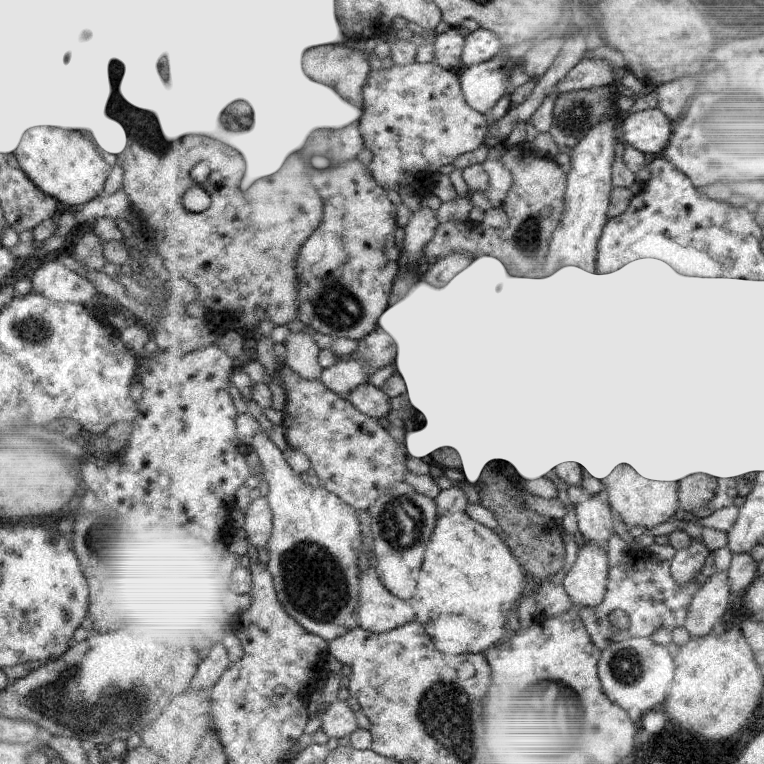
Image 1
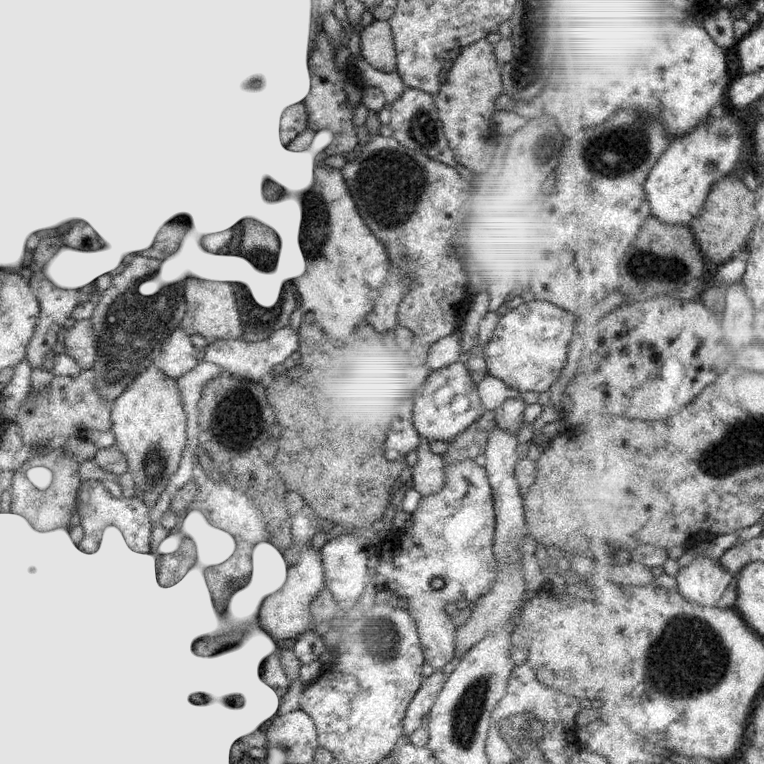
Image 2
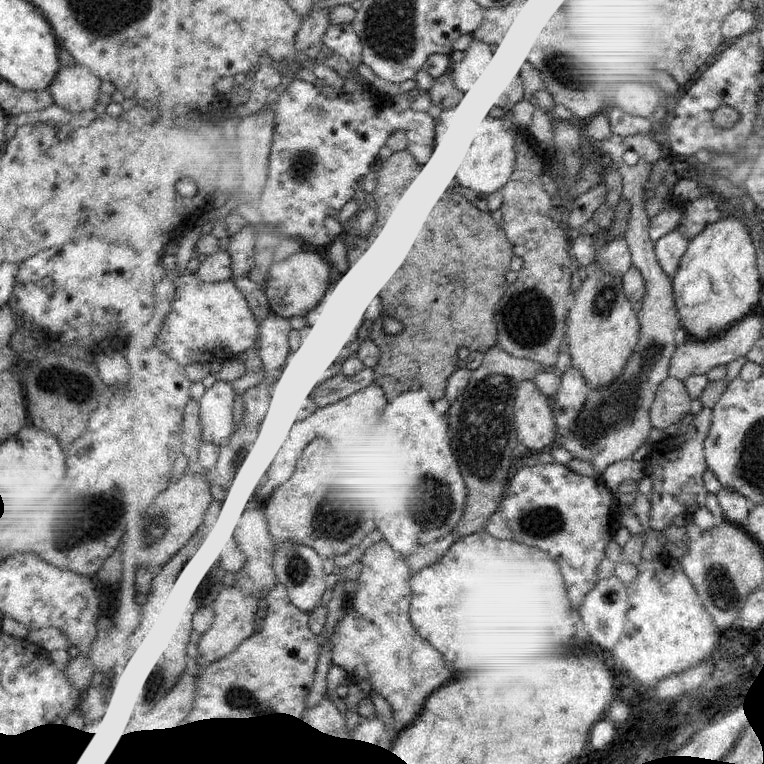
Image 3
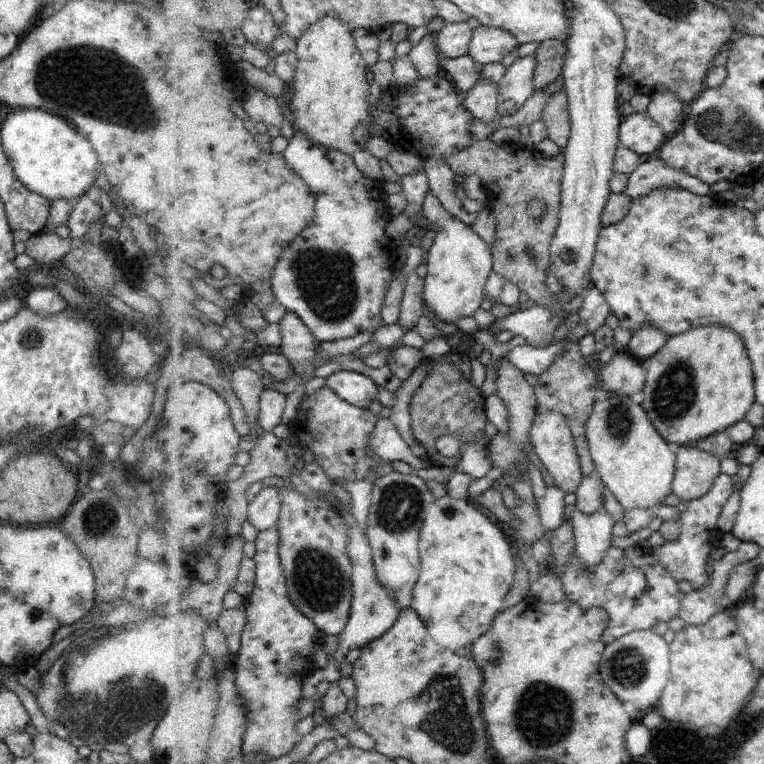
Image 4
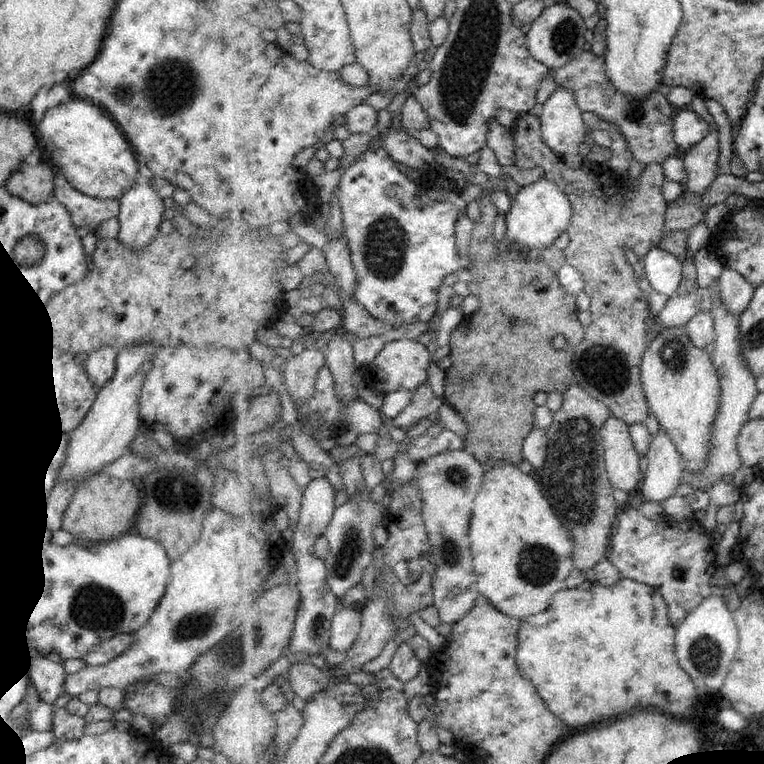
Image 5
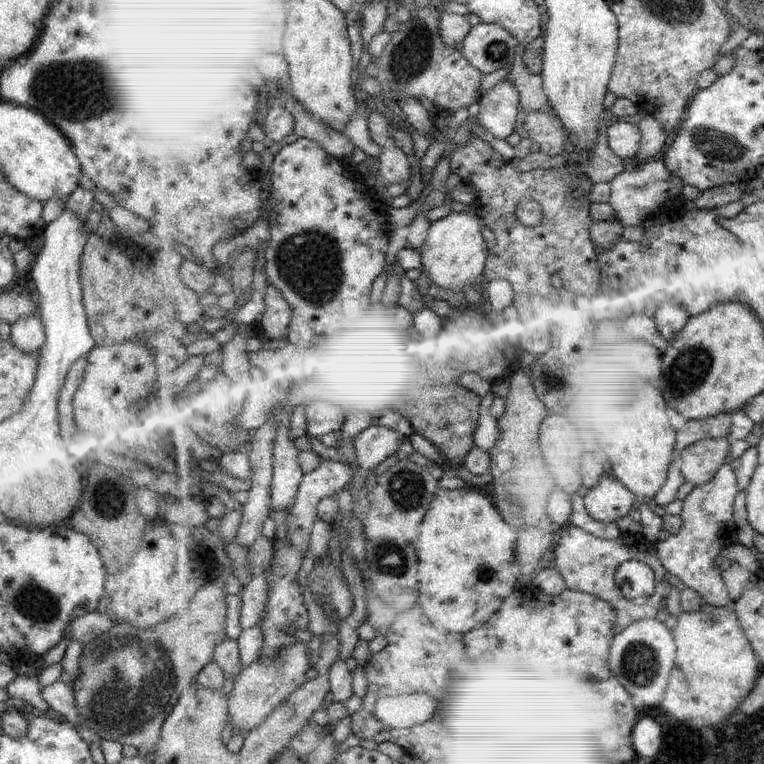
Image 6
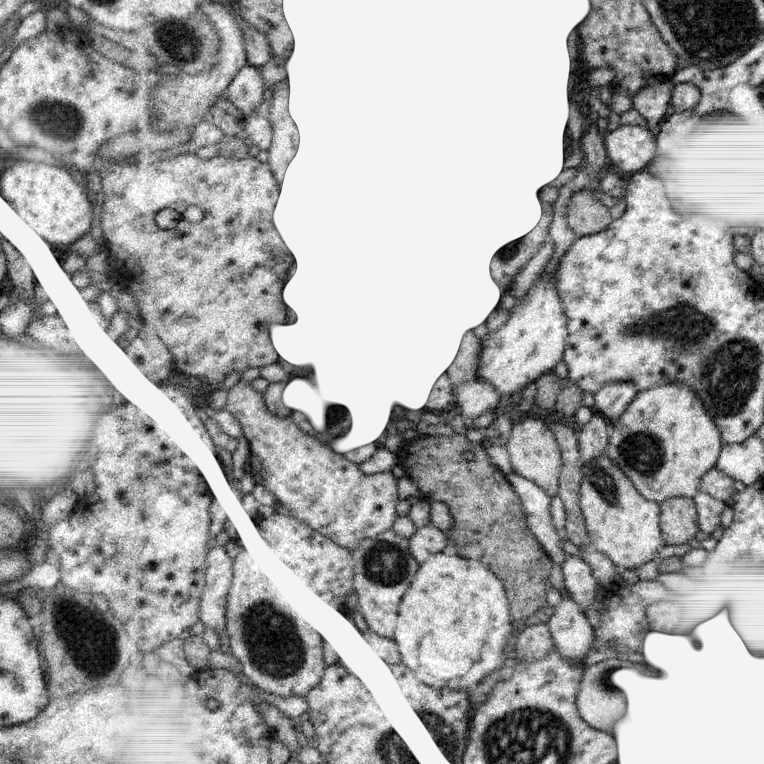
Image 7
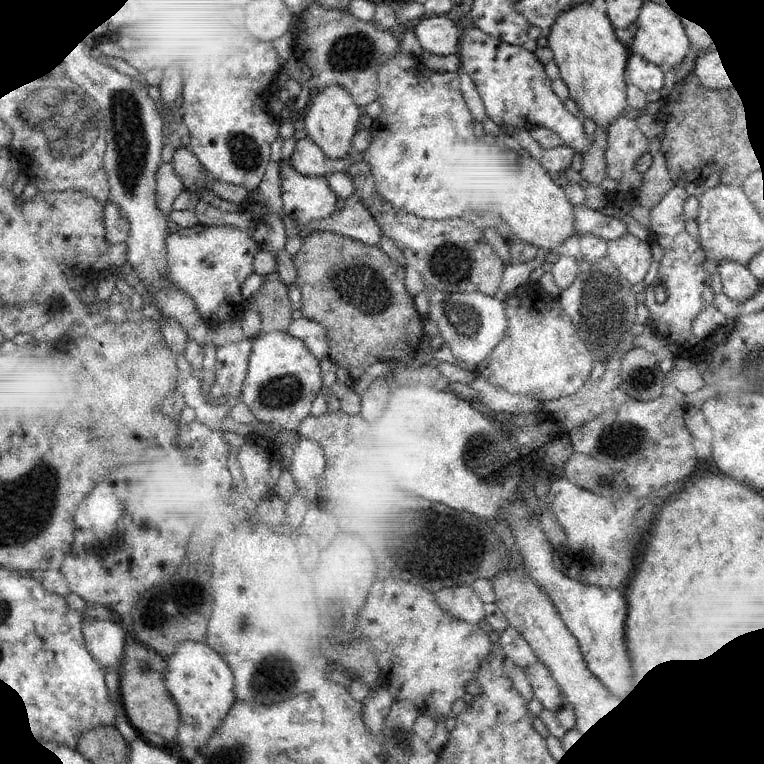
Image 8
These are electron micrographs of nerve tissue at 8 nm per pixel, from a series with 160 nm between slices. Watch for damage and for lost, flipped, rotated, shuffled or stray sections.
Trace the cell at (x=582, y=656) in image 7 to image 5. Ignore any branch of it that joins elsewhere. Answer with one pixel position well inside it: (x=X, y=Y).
(x=666, y=470)

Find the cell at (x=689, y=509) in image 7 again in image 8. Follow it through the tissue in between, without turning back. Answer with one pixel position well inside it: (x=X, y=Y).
(x=633, y=258)

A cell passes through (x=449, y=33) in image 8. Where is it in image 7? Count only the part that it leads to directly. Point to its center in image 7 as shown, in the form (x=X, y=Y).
(x=634, y=148)

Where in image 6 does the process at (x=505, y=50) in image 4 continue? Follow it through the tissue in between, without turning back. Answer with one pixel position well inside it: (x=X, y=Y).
(x=490, y=48)

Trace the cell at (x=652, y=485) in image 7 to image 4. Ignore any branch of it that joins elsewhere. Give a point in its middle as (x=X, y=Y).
(x=702, y=383)

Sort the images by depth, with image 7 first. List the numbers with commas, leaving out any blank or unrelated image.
7, 1, 4, 6, 5, 3, 2, 8

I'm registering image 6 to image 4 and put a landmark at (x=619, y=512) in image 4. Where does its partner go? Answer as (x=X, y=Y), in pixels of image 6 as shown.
(x=628, y=509)

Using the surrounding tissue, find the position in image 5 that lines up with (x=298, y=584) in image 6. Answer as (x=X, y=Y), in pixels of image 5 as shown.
(x=361, y=585)

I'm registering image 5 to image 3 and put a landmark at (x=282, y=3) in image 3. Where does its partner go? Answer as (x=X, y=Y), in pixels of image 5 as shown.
(x=341, y=80)

